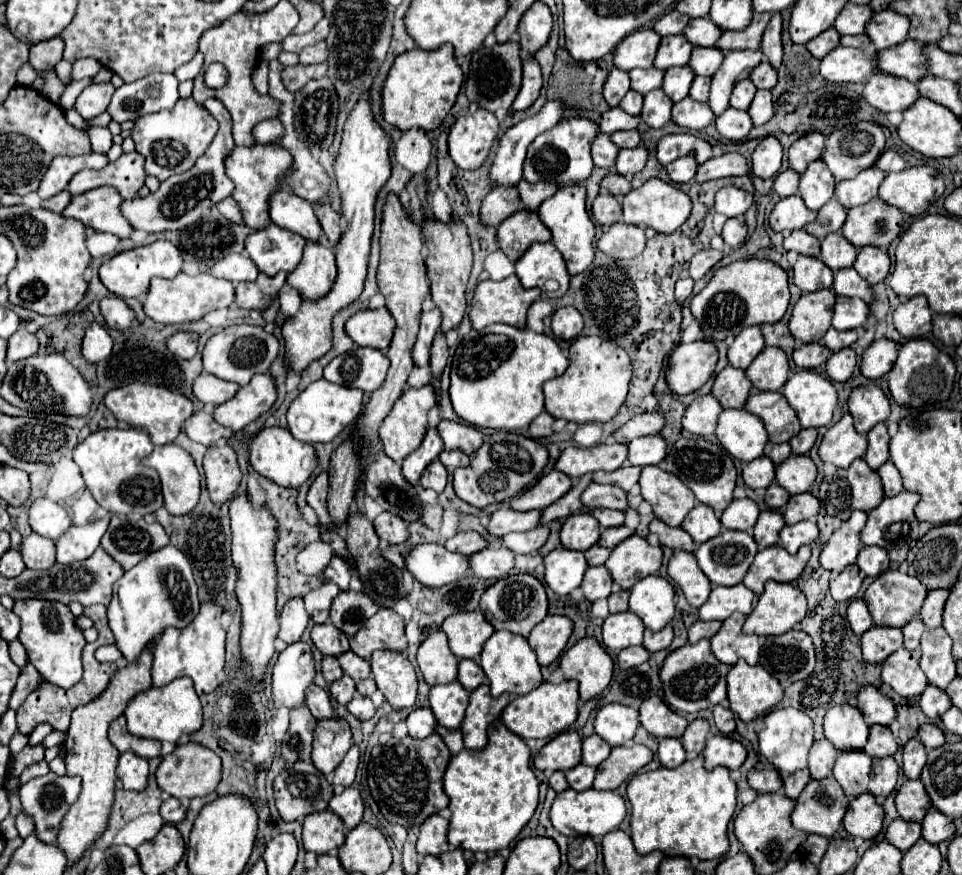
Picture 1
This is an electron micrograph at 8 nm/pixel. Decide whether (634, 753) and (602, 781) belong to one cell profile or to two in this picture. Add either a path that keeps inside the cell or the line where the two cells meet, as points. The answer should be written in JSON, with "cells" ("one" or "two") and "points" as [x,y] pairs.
{"cells":"one","points":[[618,764]]}

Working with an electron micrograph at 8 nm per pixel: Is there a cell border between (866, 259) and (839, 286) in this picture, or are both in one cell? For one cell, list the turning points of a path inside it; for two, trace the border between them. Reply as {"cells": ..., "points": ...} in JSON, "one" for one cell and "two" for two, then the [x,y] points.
{"cells":"two","points":[[853,267],[872,287]]}

